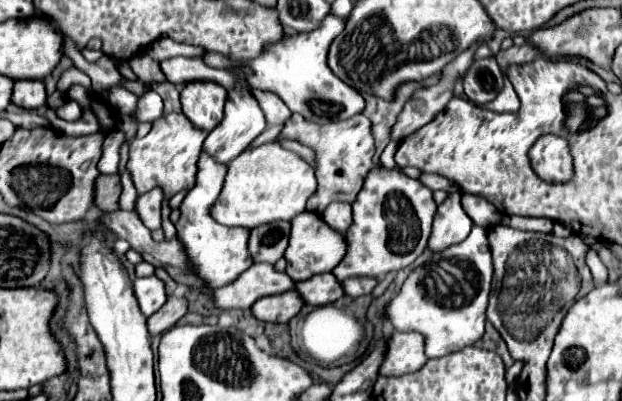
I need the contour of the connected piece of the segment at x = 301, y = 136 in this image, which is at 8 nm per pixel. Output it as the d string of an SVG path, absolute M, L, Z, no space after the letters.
M294 113L280 137L288 137L288 139L296 139L302 145L306 143L306 147L310 147L316 155L316 179L318 179L318 187L316 191L310 195L308 203L306 203L306 211L310 213L322 213L330 203L334 201L344 201L344 203L352 203L366 179L366 175L370 173L370 169L374 167L372 157L374 157L374 137L372 137L372 123L368 117L354 115L350 119L344 121L336 121L336 123L326 123L326 125L318 125L312 123L304 117L300 117L298 113Z

